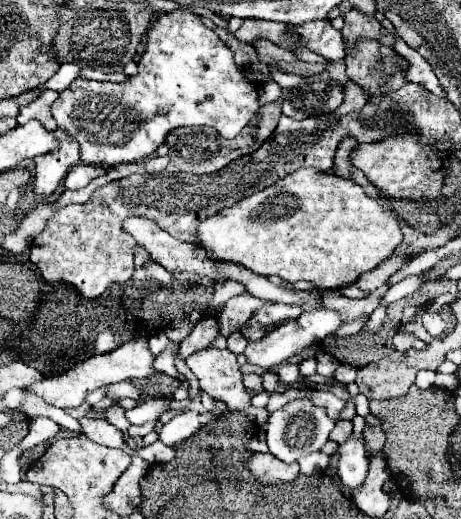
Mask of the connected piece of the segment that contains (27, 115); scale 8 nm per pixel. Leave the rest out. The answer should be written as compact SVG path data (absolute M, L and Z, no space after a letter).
M46 90L36 102L24 106L24 108L20 110L20 114L18 114L16 120L18 120L20 124L26 124L28 120L36 118L36 120L40 120L48 130L56 130L56 120L52 118L50 108L52 108L52 104L56 102L58 96L60 96L60 94L54 92L54 90Z

